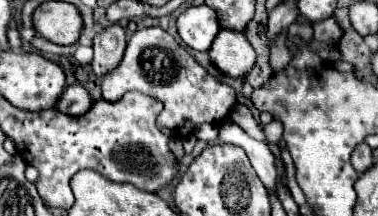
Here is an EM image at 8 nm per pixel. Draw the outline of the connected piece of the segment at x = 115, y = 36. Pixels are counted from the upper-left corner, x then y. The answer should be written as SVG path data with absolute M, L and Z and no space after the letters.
M110 25L102 33L94 37L94 59L92 59L92 71L102 77L108 71L112 71L126 49L126 31L120 25Z

